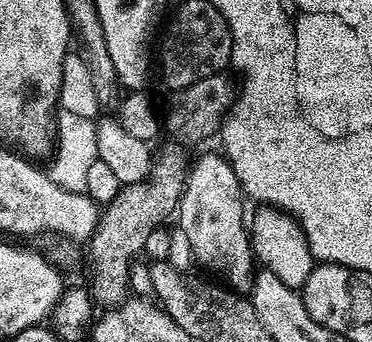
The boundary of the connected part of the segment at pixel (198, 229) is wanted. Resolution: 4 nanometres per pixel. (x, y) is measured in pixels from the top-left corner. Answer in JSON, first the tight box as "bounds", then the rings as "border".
{"bounds":[177,152,255,293],"border":[[[207,152],[192,161],[177,207],[177,228],[189,241],[194,263],[219,274],[236,293],[248,293],[254,282],[255,259],[244,220],[245,196],[236,173],[219,152]]]}

